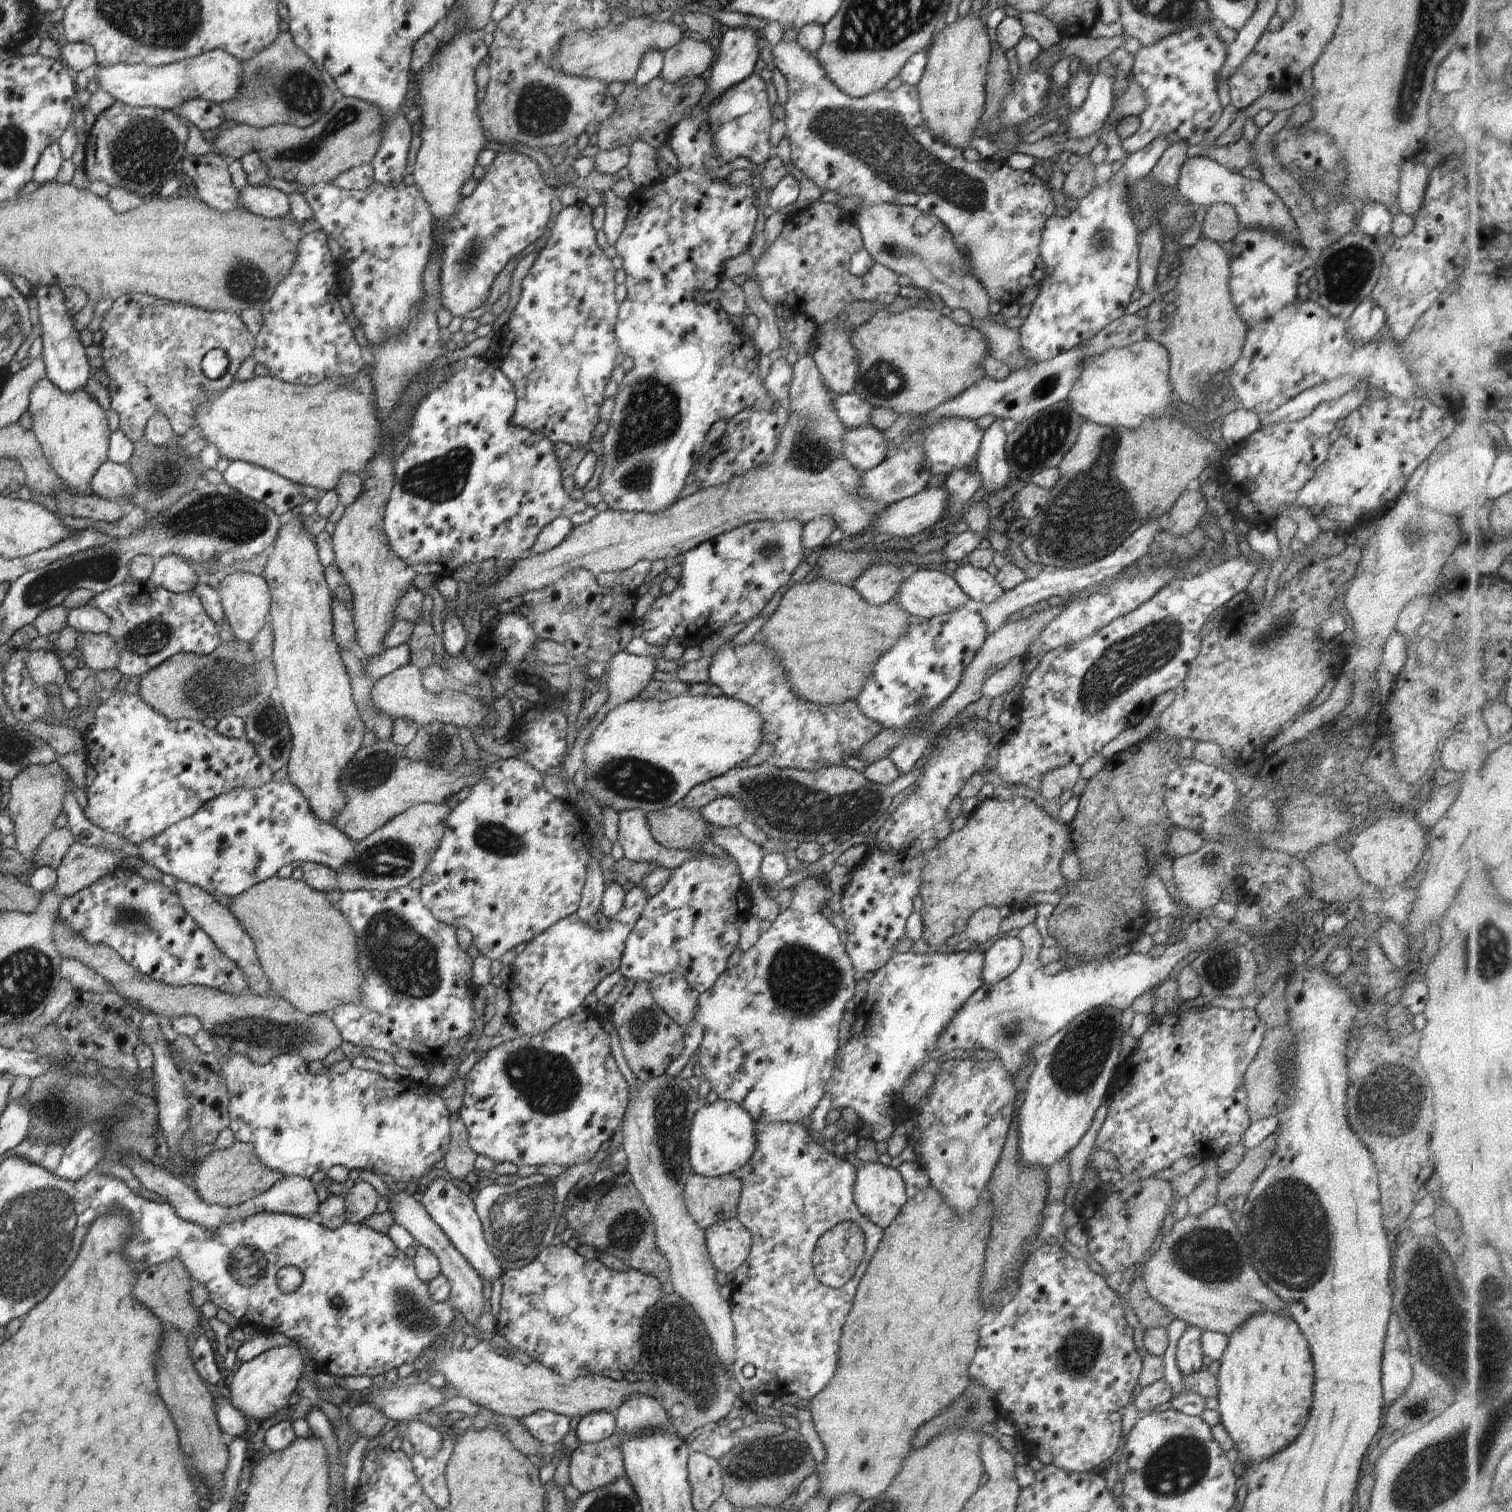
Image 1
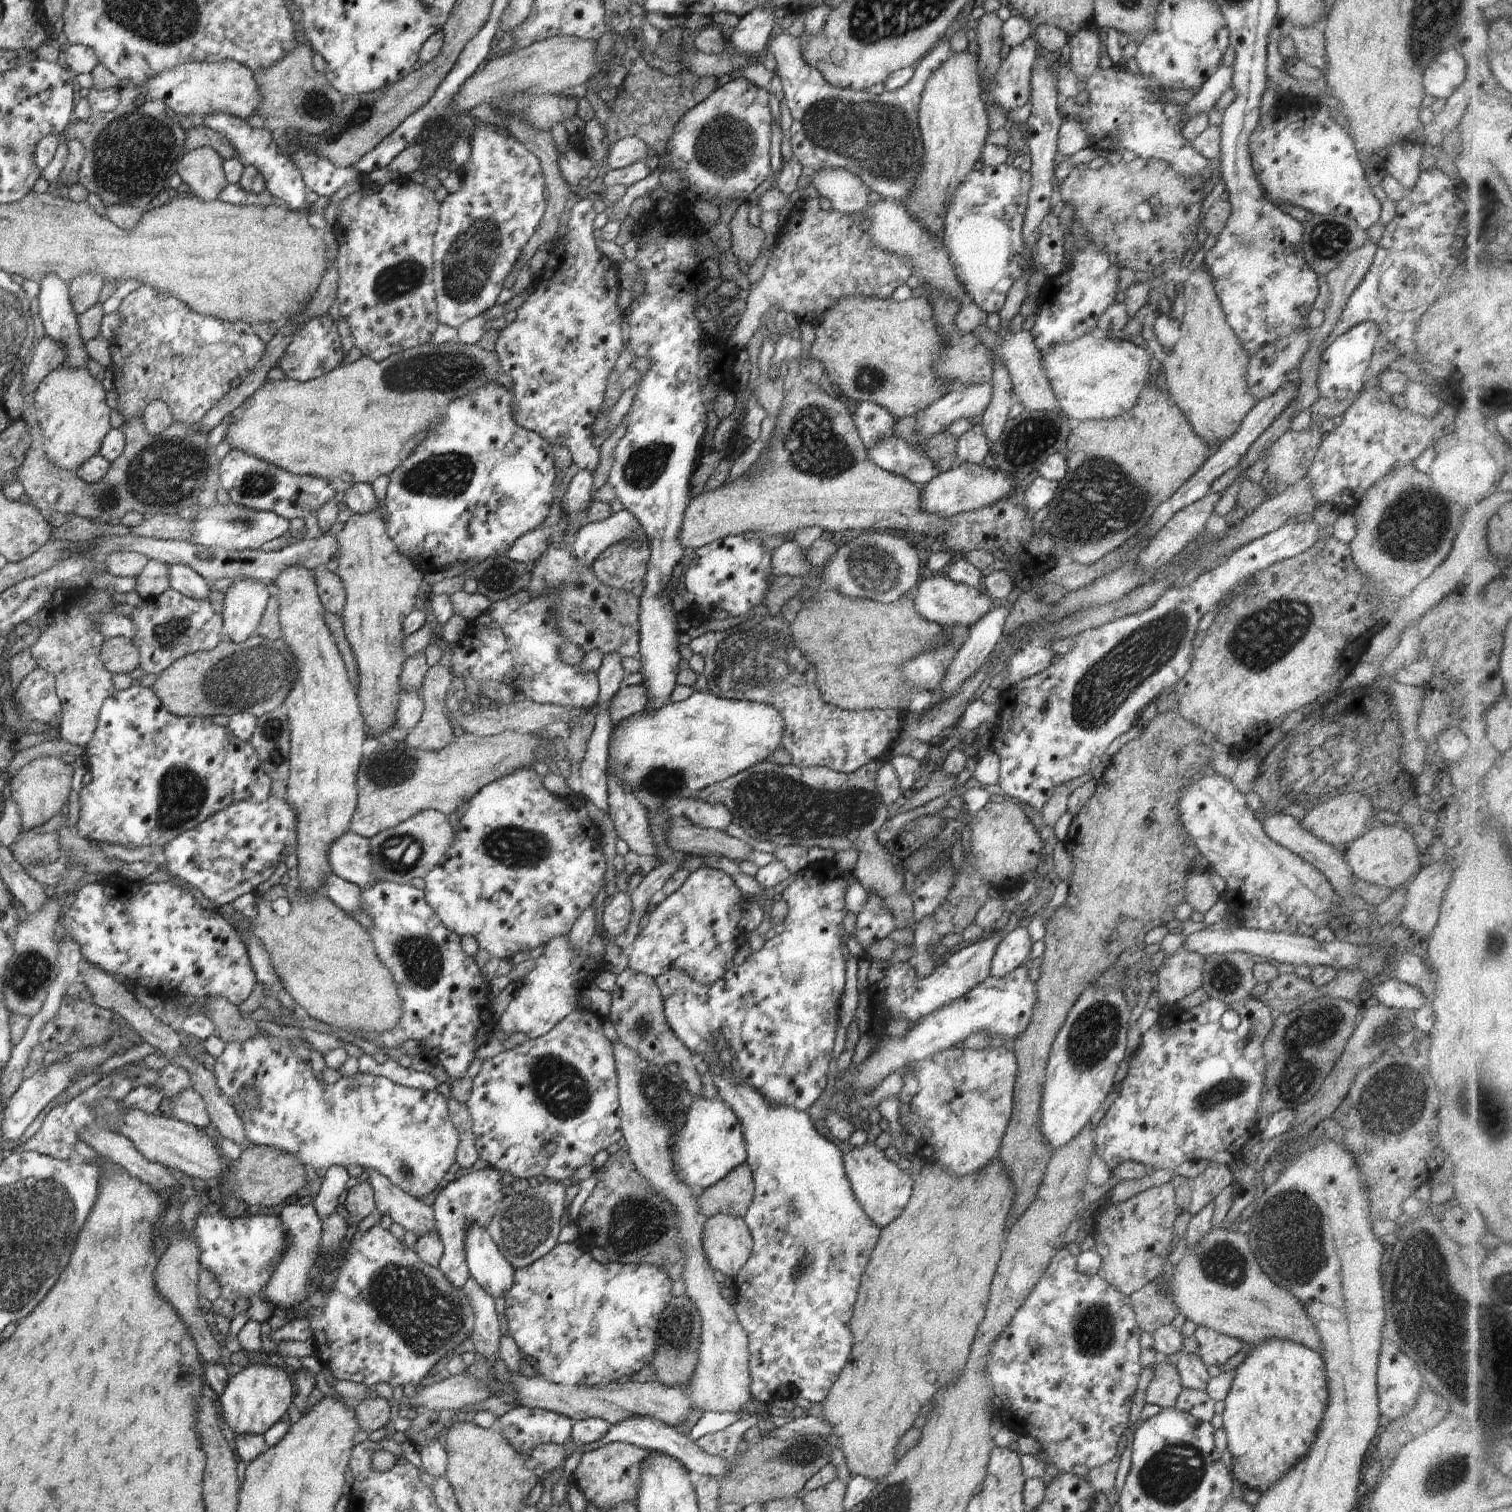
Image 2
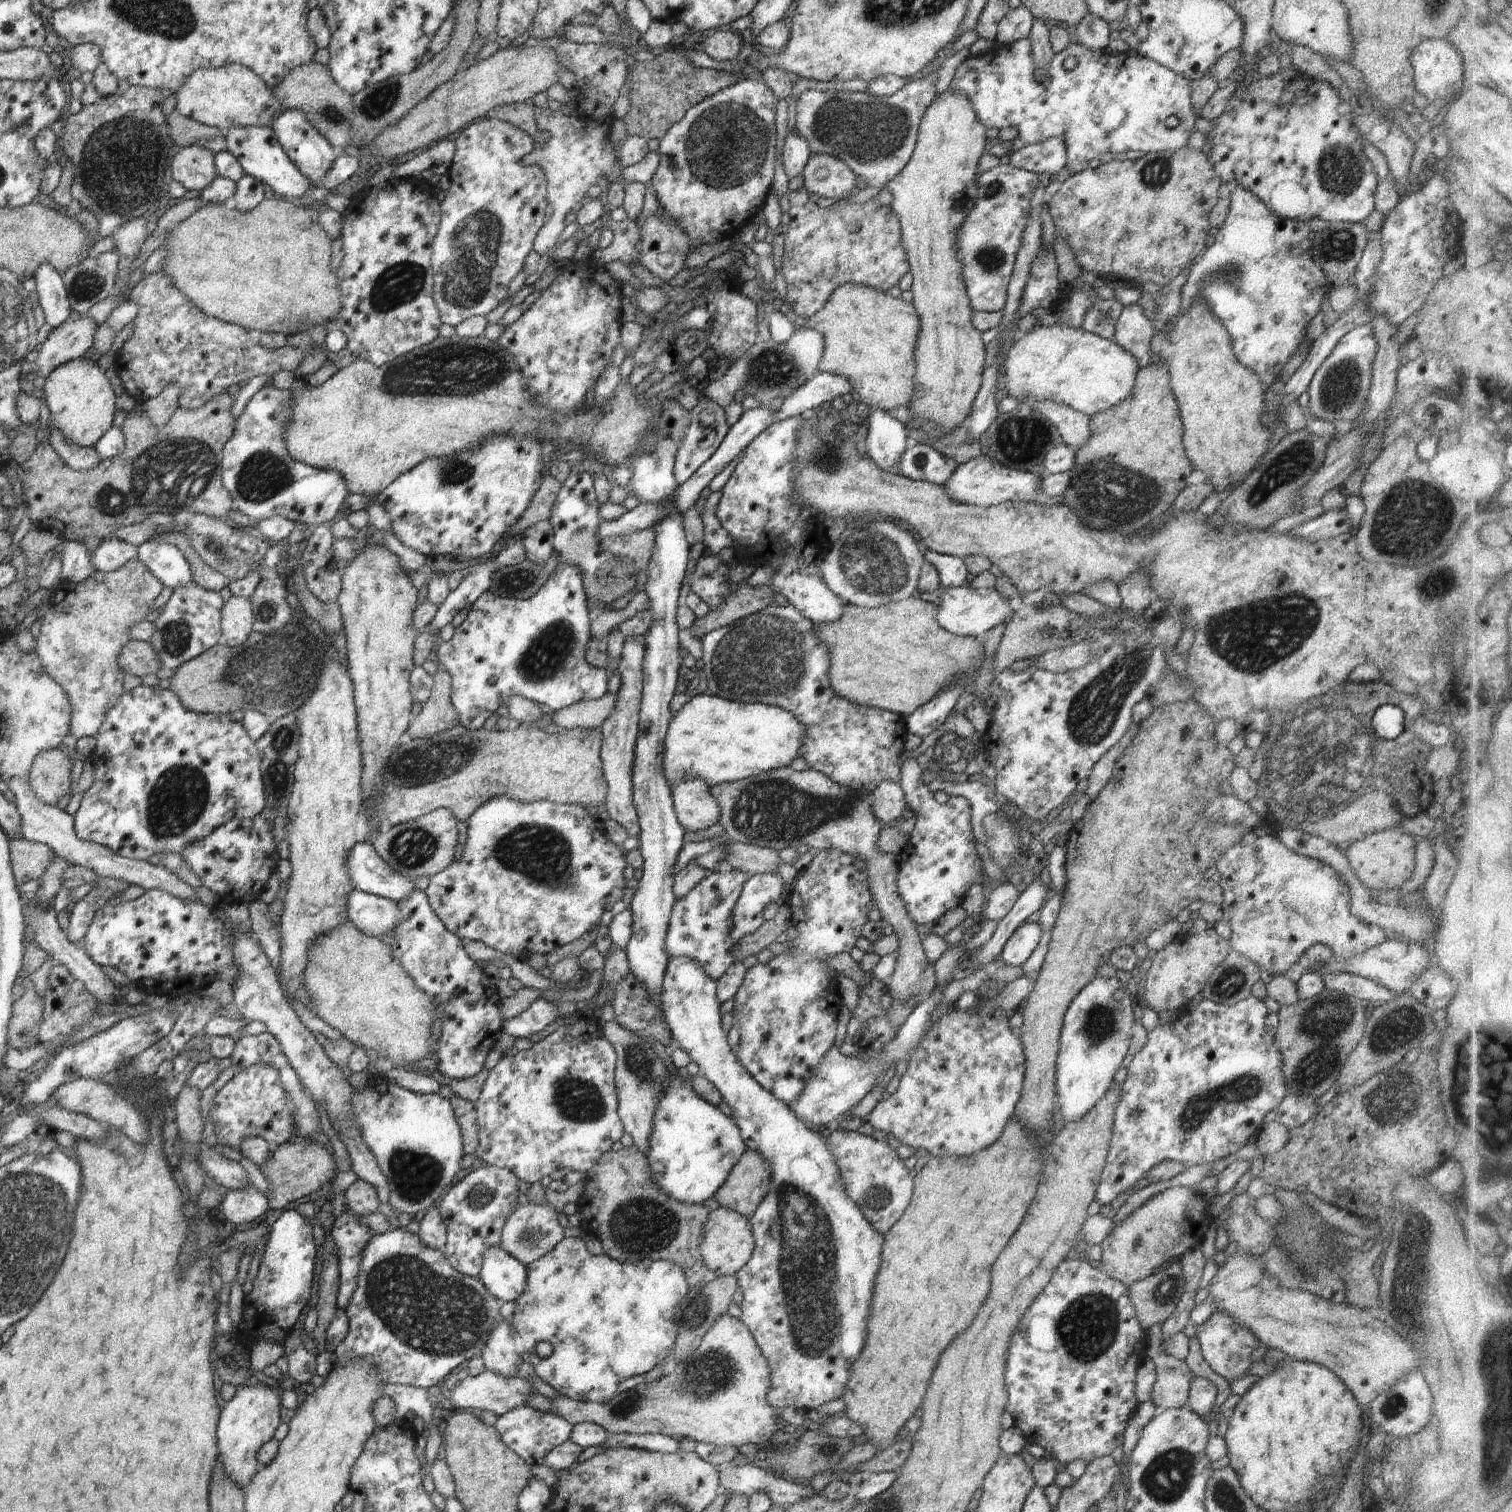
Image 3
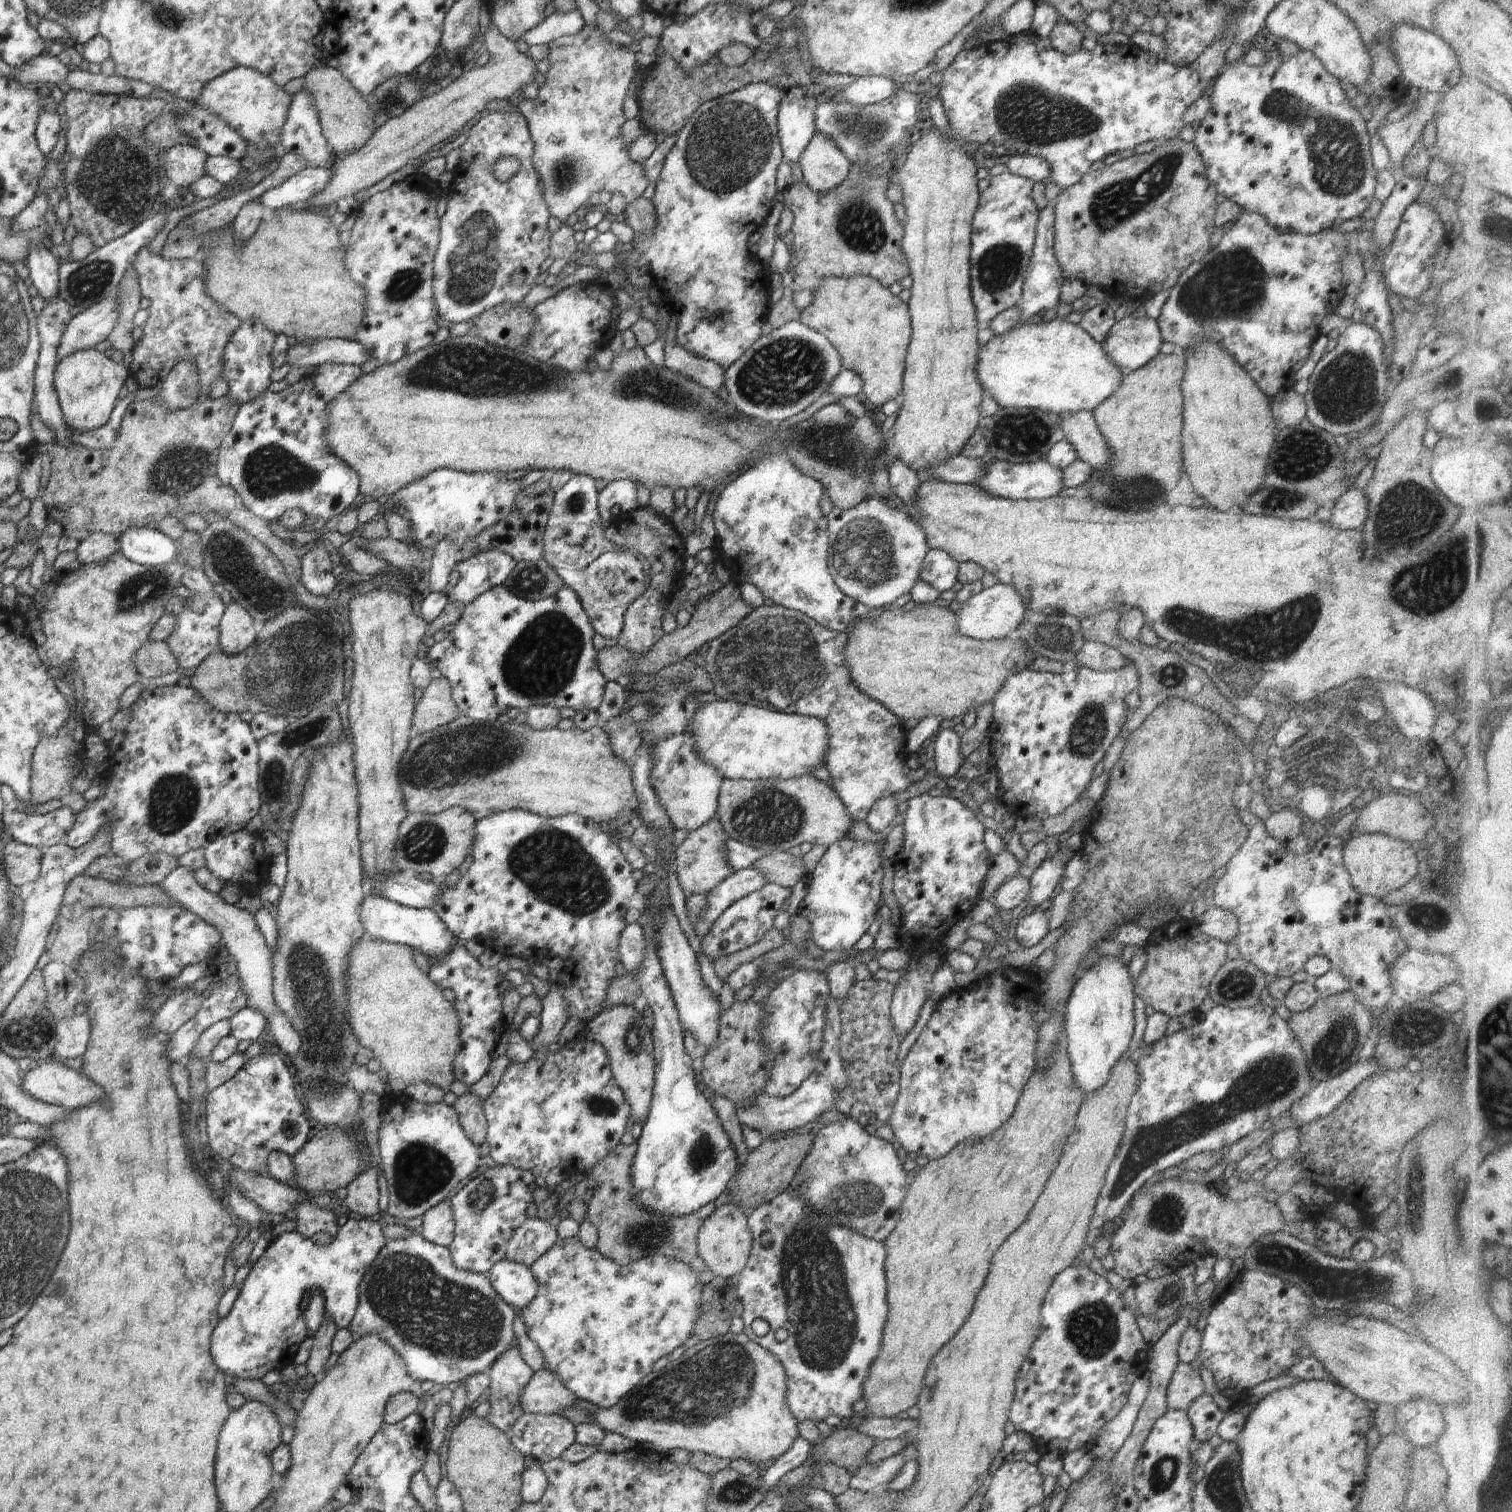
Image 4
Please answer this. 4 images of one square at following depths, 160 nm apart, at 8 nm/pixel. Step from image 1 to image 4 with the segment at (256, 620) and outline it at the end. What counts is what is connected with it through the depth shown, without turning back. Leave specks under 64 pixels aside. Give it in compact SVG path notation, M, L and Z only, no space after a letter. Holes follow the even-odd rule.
M238 603L227 605L219 624L219 647L222 652L228 656L244 652L254 644L256 637L250 613Z

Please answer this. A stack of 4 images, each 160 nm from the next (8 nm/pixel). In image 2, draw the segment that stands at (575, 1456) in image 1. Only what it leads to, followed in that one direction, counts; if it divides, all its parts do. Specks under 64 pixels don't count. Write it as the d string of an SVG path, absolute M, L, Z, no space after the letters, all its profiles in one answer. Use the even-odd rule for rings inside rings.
M626 1443L604 1444L596 1450L584 1453L580 1456L578 1467L573 1471L572 1481L588 1501L598 1508L606 1508L610 1504L622 1504L622 1502L636 1502L636 1492L640 1484L640 1470L648 1456L648 1450Z

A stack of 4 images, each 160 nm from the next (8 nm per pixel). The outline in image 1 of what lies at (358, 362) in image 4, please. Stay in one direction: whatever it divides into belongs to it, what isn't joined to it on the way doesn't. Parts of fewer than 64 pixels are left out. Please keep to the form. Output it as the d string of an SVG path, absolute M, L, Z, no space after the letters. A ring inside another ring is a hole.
M128 293L119 296L113 303L112 308L104 317L101 322L101 332L103 337L101 340L101 357L104 360L103 368L110 376L110 383L107 387L110 398L111 398L111 408L118 413L119 416L119 429L126 435L126 438L129 438L133 443L139 441L144 437L145 433L145 424L147 420L152 418L154 415L160 413L163 414L170 423L172 430L175 432L176 436L183 437L188 430L196 426L197 420L197 410L206 402L214 399L218 395L221 395L235 380L236 372L238 368L242 366L242 362L246 360L249 356L253 356L255 349L255 336L248 331L248 327L244 324L240 315L224 312L224 311L208 311L206 309L201 309L198 307L193 307L192 305L185 305L184 303L177 303L174 301L167 301L166 299L159 299L158 297L142 294L142 293ZM217 348L226 352L226 356L230 359L230 366L226 371L226 374L219 379L209 379L205 376L200 363L202 359L210 350Z

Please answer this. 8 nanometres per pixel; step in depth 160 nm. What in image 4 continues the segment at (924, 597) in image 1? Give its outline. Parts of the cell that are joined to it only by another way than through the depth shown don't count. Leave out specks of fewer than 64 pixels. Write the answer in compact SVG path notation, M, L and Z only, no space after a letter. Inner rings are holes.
M998 582L990 588L982 589L978 594L972 595L961 604L960 610L954 614L957 618L959 631L963 635L975 639L990 640L1010 636L1022 624L1026 609L1015 588Z

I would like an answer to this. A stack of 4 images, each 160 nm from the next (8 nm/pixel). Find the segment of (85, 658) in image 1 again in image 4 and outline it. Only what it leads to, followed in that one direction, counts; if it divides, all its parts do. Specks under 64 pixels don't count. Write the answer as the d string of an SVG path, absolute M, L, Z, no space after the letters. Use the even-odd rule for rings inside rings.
M146 641L135 652L133 659L143 681L174 672L179 667L166 641Z

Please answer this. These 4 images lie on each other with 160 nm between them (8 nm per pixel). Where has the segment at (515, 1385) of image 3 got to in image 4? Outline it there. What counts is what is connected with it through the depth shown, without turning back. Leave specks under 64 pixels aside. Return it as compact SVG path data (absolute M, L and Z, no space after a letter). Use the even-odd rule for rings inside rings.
M540 1369L524 1387L519 1405L524 1413L562 1417L566 1409L574 1407L576 1399L554 1373Z

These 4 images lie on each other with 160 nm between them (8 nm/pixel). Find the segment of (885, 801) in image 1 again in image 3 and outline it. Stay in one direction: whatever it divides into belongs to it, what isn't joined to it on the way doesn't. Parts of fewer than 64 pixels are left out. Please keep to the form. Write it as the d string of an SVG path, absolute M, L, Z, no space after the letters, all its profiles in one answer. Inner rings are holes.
M790 766L764 771L756 776L740 779L739 781L712 785L710 790L720 809L719 823L734 843L756 845L760 848L766 847L775 851L783 848L796 849L801 844L808 844L813 851L838 849L864 860L868 864L864 872L867 874L869 891L881 912L882 920L887 920L892 924L899 939L895 969L887 984L889 995L894 1000L901 1000L902 1003L908 1000L916 1000L917 1003L921 1003L934 992L936 987L935 963L928 961L928 957L922 949L921 936L918 936L918 931L916 931L917 923L908 916L905 904L897 891L899 871L897 855L884 854L877 849L877 838L883 826L872 814L870 793L855 791L836 784L825 774L814 769L796 771Z

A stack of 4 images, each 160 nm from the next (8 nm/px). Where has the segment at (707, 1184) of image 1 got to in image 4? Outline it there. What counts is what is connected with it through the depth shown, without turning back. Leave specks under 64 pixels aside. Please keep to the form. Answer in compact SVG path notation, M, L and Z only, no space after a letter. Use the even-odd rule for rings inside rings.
M812 1132L792 1134L786 1138L766 1140L761 1142L756 1149L750 1150L745 1163L738 1168L738 1172L729 1186L732 1202L740 1206L744 1213L749 1214L761 1204L785 1193L798 1172L799 1166L809 1153L813 1138Z

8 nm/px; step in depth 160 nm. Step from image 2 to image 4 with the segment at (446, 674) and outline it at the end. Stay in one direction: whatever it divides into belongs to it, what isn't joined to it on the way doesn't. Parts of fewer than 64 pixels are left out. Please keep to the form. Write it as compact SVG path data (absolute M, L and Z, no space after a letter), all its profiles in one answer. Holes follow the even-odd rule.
M436 675L415 703L412 732L422 734L444 726L459 717L460 712L451 695L452 685L446 677Z

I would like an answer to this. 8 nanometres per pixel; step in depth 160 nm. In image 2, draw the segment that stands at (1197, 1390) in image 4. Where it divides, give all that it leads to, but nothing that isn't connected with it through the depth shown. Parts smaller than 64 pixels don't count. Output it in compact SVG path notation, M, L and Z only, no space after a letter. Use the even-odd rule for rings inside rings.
M1160 1359L1154 1366L1154 1376L1146 1390L1147 1404L1158 1405L1162 1409L1175 1407L1177 1399L1183 1392L1181 1376L1175 1363Z

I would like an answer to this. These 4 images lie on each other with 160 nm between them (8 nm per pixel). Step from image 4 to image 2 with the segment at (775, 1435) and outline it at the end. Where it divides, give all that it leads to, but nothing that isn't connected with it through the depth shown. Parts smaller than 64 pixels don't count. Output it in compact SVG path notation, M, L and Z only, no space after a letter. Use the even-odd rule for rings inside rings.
M619 1040L612 1044L621 1106L621 1144L628 1149L630 1161L637 1172L677 1213L679 1239L685 1258L684 1273L680 1279L686 1284L686 1295L701 1315L697 1364L686 1386L666 1386L658 1380L646 1383L630 1380L624 1384L612 1382L606 1386L562 1386L545 1380L541 1375L528 1378L518 1372L511 1374L510 1384L516 1390L514 1398L518 1407L551 1411L574 1422L598 1418L610 1425L632 1416L650 1416L677 1428L686 1420L690 1410L738 1412L748 1406L746 1411L752 1411L754 1399L750 1394L749 1339L739 1324L733 1306L722 1297L722 1284L714 1279L714 1270L702 1249L702 1230L707 1218L699 1208L698 1191L683 1184L673 1170L673 1146L694 1097L689 1094L680 1074L670 1072L667 1067L656 1068L655 1064L640 1057Z

